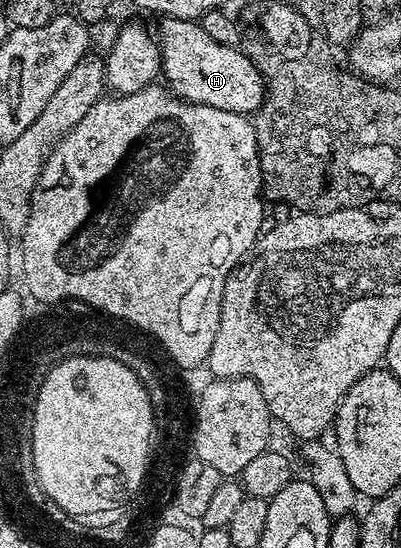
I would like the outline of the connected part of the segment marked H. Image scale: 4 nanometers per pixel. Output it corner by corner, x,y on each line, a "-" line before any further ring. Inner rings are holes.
167,19
156,30
162,52
164,83
179,99
249,116
258,110
266,95
266,85
256,65
237,46
220,45
204,33
201,22
193,19

